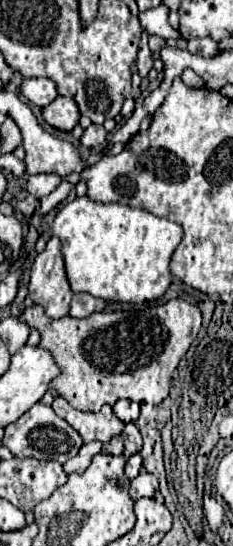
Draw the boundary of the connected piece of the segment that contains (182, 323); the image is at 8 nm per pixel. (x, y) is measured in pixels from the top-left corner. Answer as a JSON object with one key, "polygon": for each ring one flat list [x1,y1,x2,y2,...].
{"polygon":[[184,299,148,307,142,311,102,311,84,319,52,319,40,305,22,311,20,321,40,331,40,345,52,353,60,375,52,387,78,411,98,411,102,405,114,405,118,399,136,403,162,403,168,397,172,373,196,339,202,313]]}

